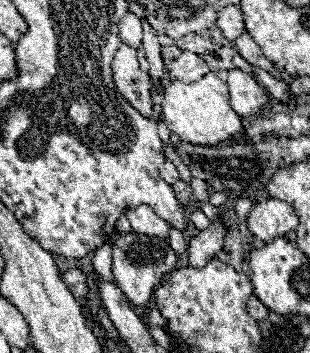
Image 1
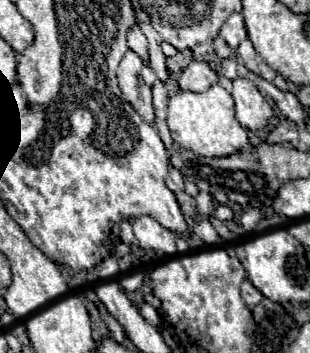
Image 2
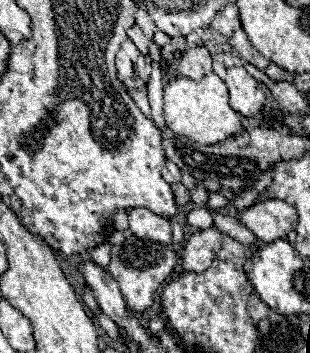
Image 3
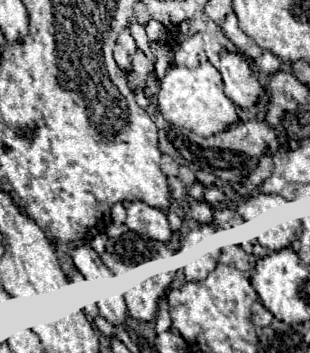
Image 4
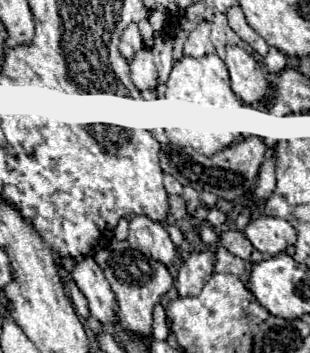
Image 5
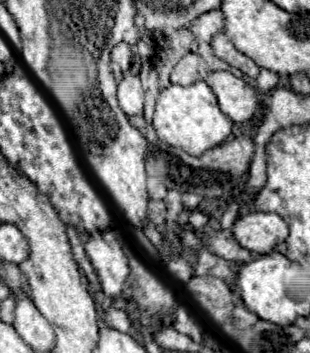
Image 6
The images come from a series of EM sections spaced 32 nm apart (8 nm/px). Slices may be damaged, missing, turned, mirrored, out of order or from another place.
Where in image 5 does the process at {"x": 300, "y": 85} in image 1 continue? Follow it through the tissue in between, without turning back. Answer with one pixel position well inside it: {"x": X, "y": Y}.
{"x": 309, "y": 67}

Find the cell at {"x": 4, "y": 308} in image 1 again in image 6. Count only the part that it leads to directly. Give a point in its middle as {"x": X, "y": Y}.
{"x": 36, "y": 332}

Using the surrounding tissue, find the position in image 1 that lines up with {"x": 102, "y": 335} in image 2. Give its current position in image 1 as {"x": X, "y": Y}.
{"x": 110, "y": 352}

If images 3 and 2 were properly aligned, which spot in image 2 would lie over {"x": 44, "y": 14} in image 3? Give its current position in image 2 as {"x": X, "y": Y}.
{"x": 48, "y": 23}

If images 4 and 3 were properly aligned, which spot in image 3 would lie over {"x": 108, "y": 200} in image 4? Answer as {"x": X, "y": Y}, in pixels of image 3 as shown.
{"x": 111, "y": 206}

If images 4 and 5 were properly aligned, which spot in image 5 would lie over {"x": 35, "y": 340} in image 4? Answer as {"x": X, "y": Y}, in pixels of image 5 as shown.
{"x": 27, "y": 341}

